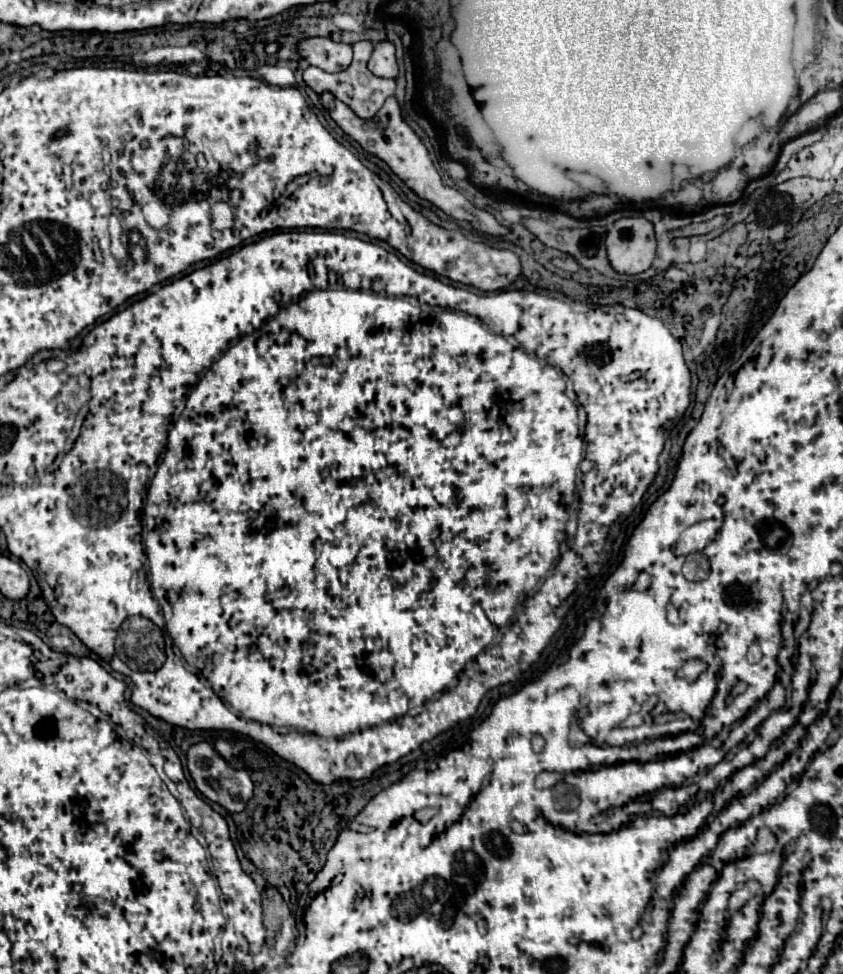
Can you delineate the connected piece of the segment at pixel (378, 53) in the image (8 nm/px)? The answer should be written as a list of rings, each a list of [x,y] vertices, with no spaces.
[[[377,42],[375,52],[369,60],[369,70],[379,78],[395,78],[397,76],[397,60],[395,48],[391,42]]]

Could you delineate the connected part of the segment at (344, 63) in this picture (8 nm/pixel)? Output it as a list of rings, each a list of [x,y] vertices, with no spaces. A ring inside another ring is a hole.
[[[307,38],[299,44],[301,56],[325,72],[341,72],[351,64],[353,50],[349,44],[333,42],[331,38]]]

